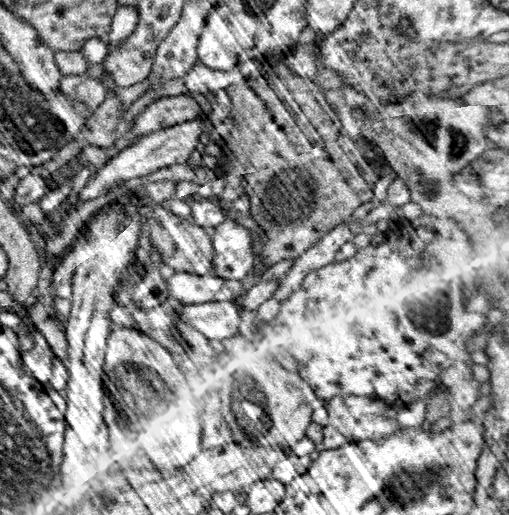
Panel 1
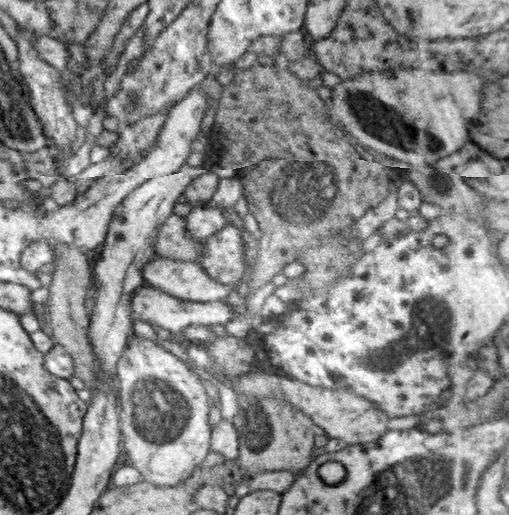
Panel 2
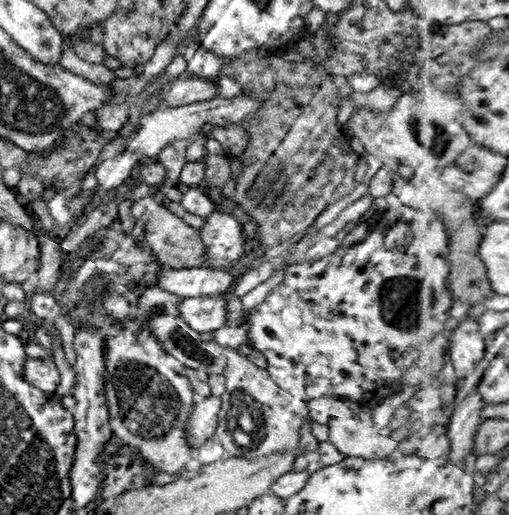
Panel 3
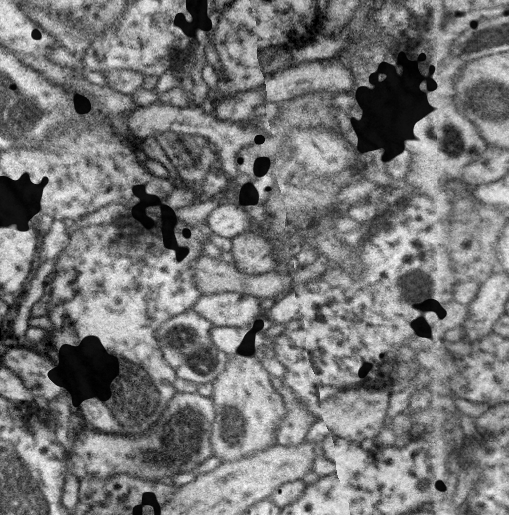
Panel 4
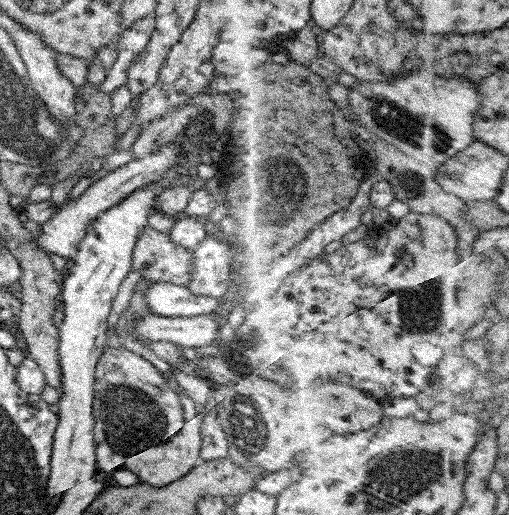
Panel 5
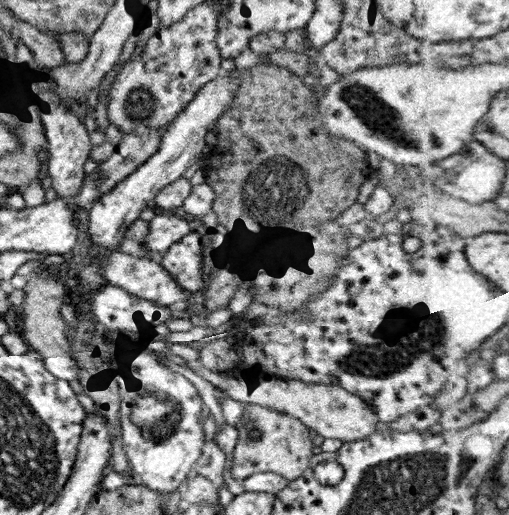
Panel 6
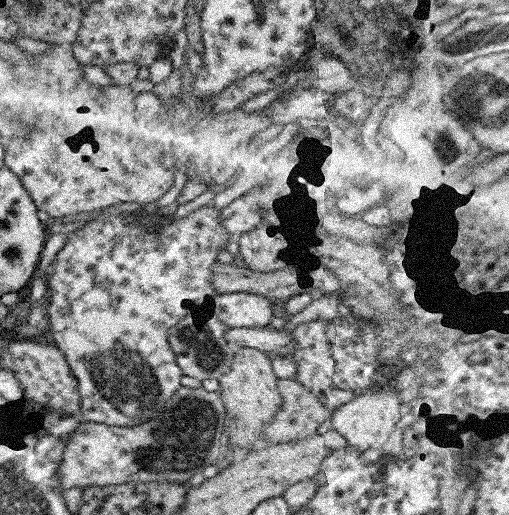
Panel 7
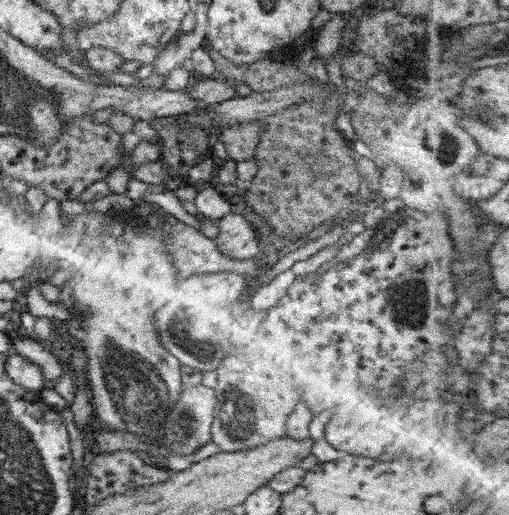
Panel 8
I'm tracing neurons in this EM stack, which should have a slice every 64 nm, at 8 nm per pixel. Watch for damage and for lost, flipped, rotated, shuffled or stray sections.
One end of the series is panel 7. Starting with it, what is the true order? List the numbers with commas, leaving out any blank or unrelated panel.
7, 4, 8, 3, 1, 5, 2, 6

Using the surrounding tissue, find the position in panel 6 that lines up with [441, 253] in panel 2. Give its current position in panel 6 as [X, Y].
[412, 256]

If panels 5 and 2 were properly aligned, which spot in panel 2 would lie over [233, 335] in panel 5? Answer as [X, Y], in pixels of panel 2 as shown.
[257, 320]

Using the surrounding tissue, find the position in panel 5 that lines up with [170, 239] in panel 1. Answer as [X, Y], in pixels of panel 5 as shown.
[159, 253]

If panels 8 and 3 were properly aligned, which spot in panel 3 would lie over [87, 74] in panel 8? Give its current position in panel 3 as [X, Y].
[80, 70]

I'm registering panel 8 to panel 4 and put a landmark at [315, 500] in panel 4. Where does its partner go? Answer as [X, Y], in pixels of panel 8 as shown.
[319, 487]

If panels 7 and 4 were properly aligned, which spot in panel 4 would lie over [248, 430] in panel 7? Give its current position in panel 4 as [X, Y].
[242, 431]

